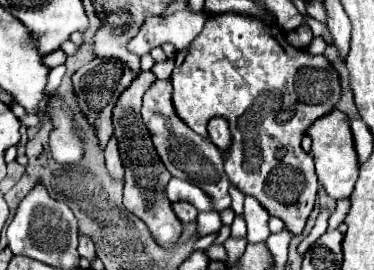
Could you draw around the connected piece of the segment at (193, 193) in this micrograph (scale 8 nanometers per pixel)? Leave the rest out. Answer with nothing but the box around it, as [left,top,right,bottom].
[166,178,212,212]

